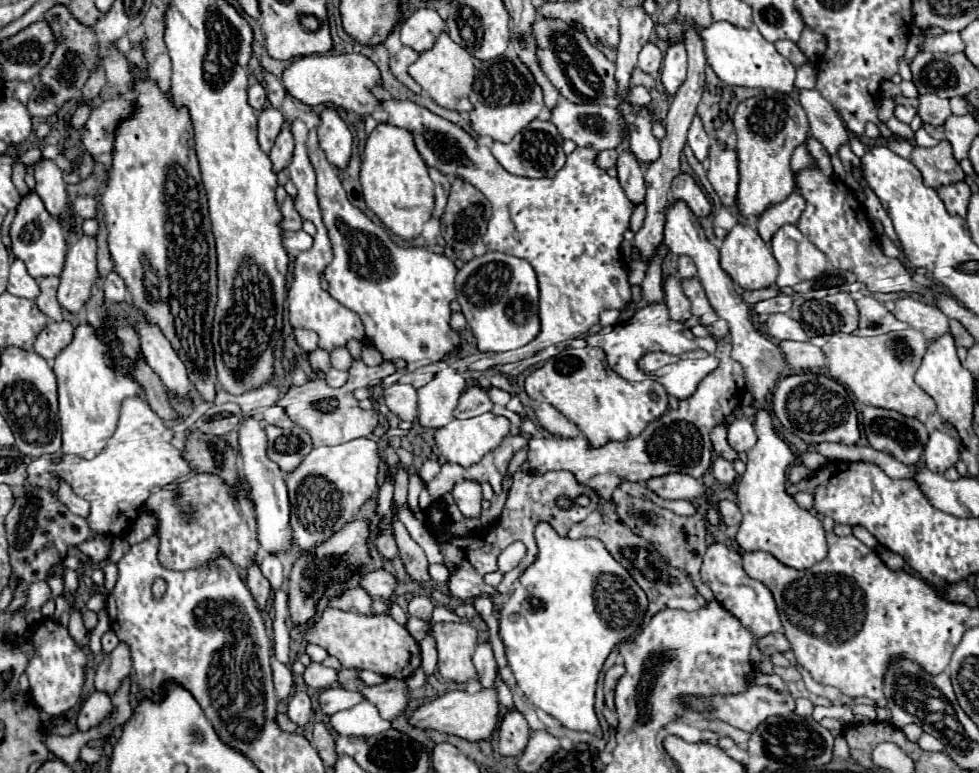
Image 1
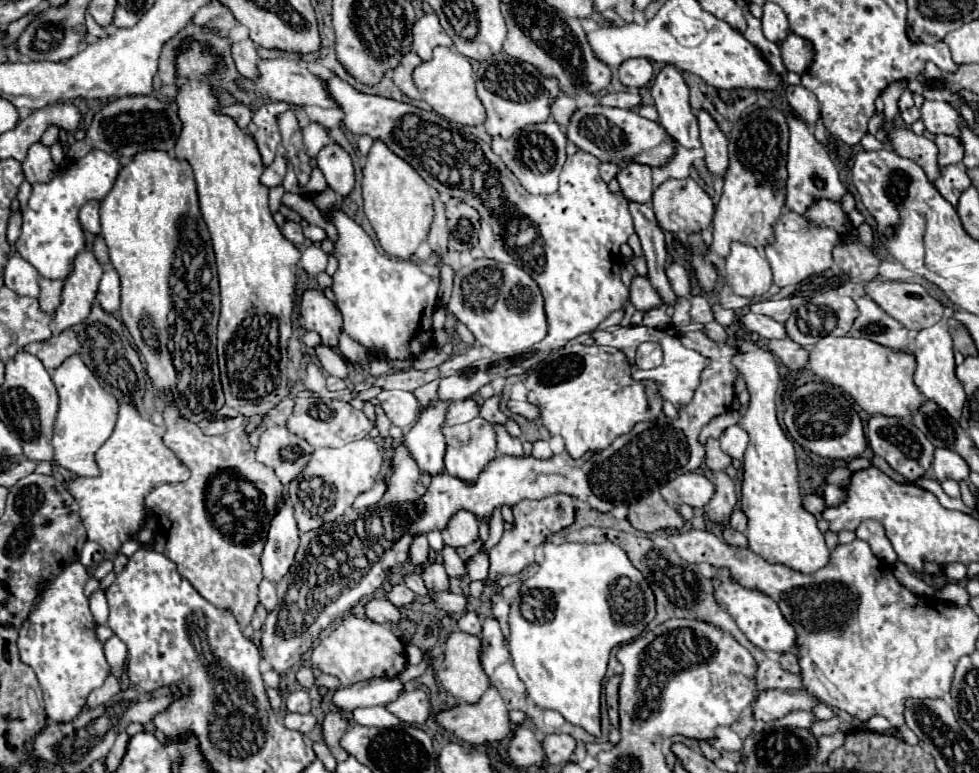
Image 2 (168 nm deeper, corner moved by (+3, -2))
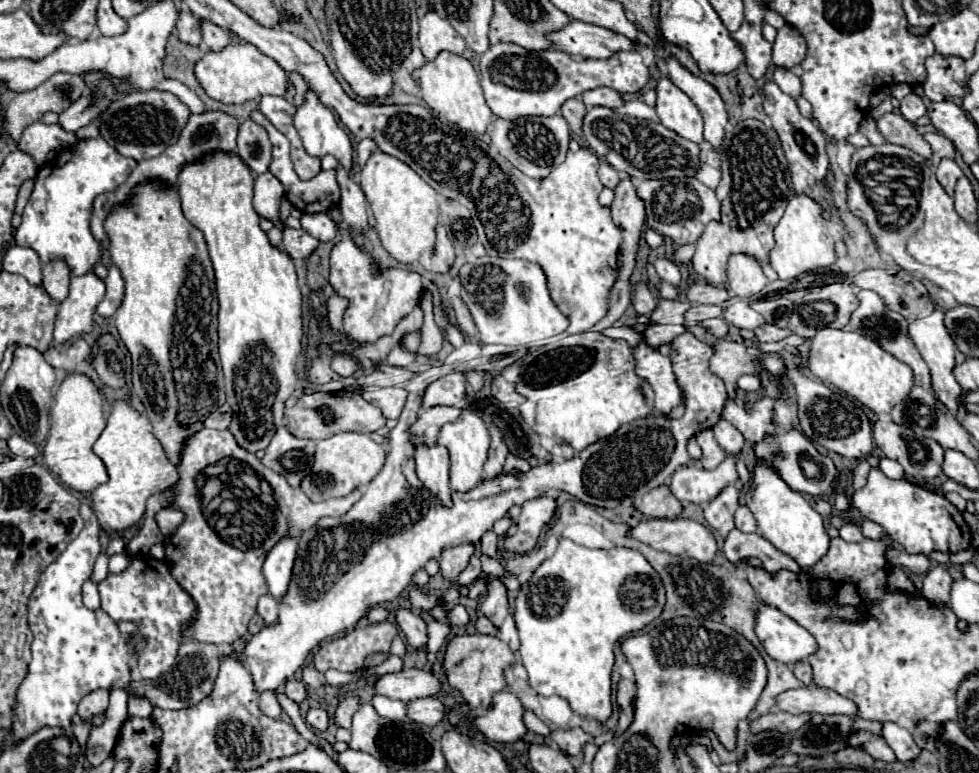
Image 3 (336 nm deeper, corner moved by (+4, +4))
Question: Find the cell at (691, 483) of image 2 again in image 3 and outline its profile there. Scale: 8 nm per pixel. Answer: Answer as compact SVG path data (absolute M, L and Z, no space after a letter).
M728 456L716 470L696 468L696 466L682 466L672 474L670 490L678 500L688 500L694 504L710 502L720 494L720 490L732 484L736 474L736 460L738 456Z

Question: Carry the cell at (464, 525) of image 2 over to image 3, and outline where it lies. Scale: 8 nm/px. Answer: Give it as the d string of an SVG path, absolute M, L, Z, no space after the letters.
M464 542L464 544L442 550L442 554L440 554L440 570L442 570L444 580L456 580L458 574L466 568L466 564L468 564L470 556L474 554L474 550L476 548L470 542Z

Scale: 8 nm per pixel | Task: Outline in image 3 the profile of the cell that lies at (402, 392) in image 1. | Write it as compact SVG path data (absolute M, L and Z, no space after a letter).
M368 388L362 398L382 410L386 418L398 418L408 392L404 388Z

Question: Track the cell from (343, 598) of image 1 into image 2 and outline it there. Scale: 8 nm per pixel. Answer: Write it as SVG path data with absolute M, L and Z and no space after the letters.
M373 598L365 604L365 614L367 618L371 618L373 622L379 624L391 624L397 626L401 622L401 610L391 604L389 600L381 600L381 598Z

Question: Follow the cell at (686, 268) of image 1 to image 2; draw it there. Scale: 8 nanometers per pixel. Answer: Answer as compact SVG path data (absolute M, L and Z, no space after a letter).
M671 264L667 270L667 278L671 282L671 288L677 296L689 298L691 296L691 282L689 282L689 274L681 264Z

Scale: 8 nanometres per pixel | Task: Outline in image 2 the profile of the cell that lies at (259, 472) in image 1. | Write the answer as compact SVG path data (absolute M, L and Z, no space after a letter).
M289 500L279 504L279 512L275 514L267 544L261 556L261 566L263 566L263 576L277 584L291 568L295 552L299 546L299 528L293 516L293 506Z

